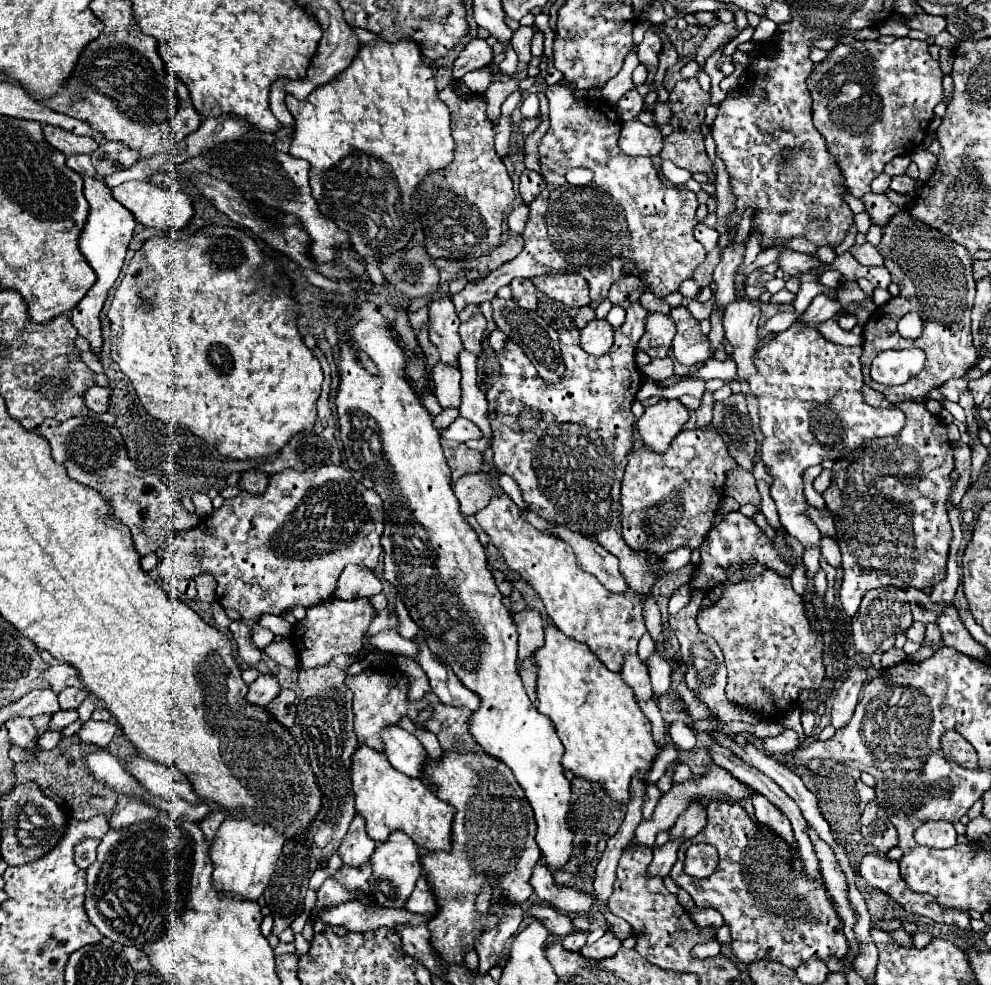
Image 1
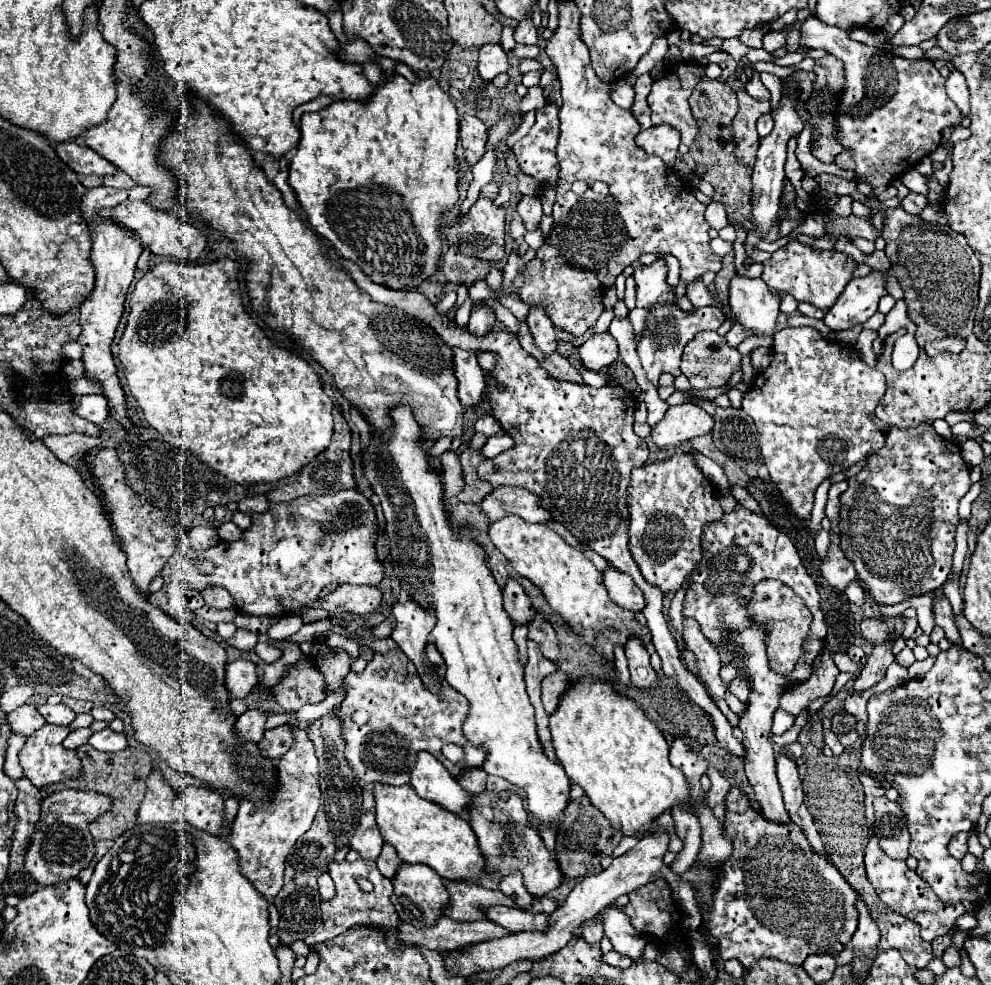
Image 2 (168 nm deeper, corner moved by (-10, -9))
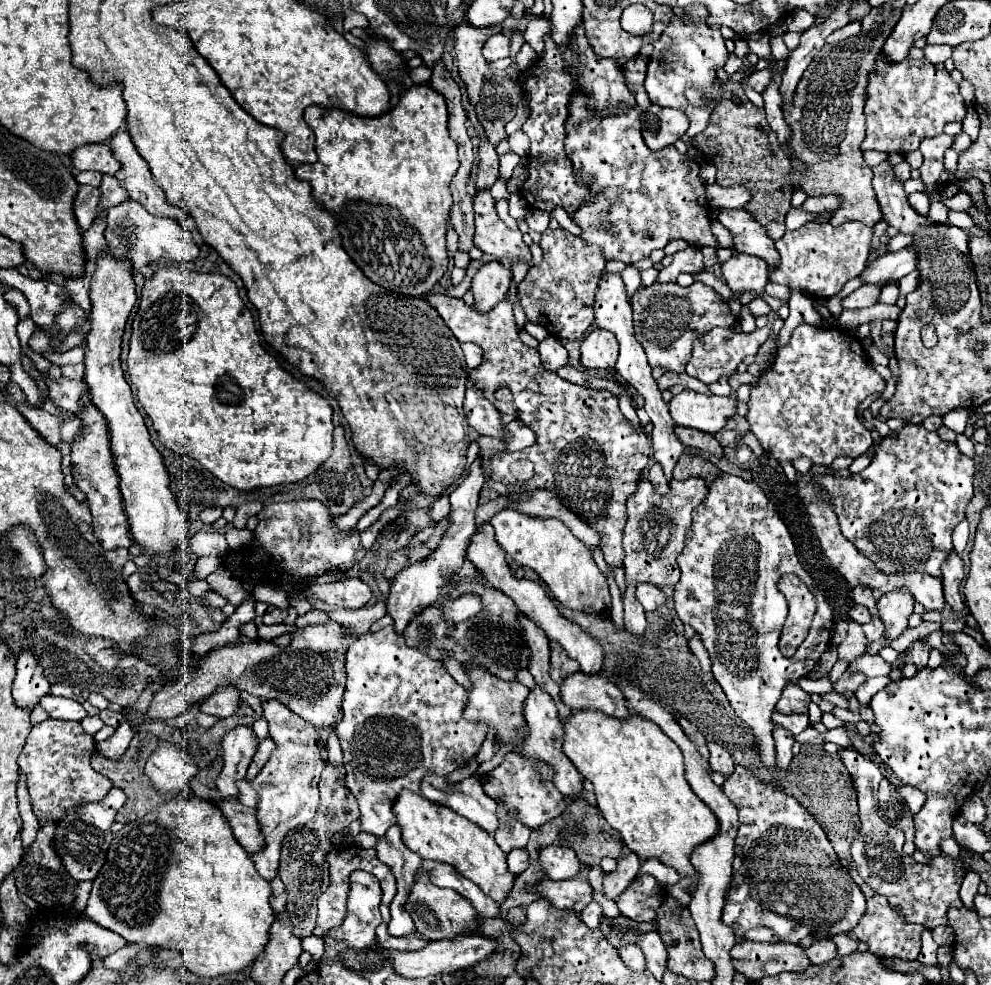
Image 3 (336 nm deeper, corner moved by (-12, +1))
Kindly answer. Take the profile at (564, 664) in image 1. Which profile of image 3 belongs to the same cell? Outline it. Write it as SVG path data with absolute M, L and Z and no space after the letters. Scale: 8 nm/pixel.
M579 711L573 713L569 721L565 721L563 751L573 761L577 771L595 785L599 811L603 813L607 823L621 835L625 847L637 853L637 857L643 861L657 857L667 867L673 867L681 879L689 877L693 881L689 885L689 893L693 893L697 887L697 869L691 865L691 853L701 843L711 841L719 833L719 829L715 813L705 803L701 803L701 799L685 781L685 765L677 745L673 745L673 741L669 741L657 729L657 725L637 717L635 713L631 713L629 719L621 721L599 711Z

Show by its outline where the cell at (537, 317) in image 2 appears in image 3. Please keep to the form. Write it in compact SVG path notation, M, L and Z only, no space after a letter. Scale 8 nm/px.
M547 337L545 341L539 343L539 355L541 355L541 363L545 367L545 371L557 371L559 367L563 367L567 363L567 351L561 345L561 341L557 341L555 337Z

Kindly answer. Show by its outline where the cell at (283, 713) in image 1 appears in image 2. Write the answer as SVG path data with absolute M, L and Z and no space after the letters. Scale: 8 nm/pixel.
M285 723L273 729L267 729L263 739L259 741L259 745L263 747L263 755L267 755L269 759L279 759L283 753L287 753L293 745L295 745L295 737L293 737L295 725L293 723Z

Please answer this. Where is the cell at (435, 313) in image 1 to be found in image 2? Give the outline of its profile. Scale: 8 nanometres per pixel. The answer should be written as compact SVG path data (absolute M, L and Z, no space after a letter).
M453 347L453 363L455 363L455 377L459 383L459 399L463 407L477 405L485 389L483 369L477 363L477 353Z

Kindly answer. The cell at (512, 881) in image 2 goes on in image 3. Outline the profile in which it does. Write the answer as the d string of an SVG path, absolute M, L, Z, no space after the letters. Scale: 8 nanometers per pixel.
M513 849L509 855L507 855L507 863L509 863L509 871L519 875L527 869L527 859L529 859L529 853L527 849Z

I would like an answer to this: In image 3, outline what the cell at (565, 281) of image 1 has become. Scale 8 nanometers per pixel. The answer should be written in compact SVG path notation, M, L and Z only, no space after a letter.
M547 229L539 245L543 249L543 261L531 267L527 277L519 283L519 303L527 321L545 327L549 335L557 339L577 341L593 323L593 297L601 279L601 269L605 269L603 251L597 245L587 245L565 229Z

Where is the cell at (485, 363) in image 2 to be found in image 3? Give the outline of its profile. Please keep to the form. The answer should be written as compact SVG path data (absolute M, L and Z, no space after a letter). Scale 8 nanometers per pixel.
M461 343L461 347L463 347L463 353L465 353L467 367L469 367L469 369L479 367L479 365L481 365L481 359L483 359L481 347L477 347L475 343Z

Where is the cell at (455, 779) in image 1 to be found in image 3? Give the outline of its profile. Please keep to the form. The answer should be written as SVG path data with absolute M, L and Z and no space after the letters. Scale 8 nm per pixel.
M549 845L549 849L541 851L539 861L541 861L541 867L545 869L547 877L553 881L573 879L581 871L577 855L573 853L573 849L567 849L567 847Z

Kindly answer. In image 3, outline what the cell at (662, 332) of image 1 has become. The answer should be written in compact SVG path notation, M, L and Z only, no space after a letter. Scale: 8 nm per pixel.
M697 281L689 287L681 287L677 283L653 283L651 287L641 287L633 293L631 307L635 337L641 341L649 365L675 373L685 371L697 337L705 335L713 327L733 327L737 323L727 301L715 289Z

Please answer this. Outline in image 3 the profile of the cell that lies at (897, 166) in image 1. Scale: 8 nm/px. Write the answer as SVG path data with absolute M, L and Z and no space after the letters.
M809 221L795 231L787 231L775 243L781 255L781 265L769 275L769 281L787 285L791 289L803 289L819 299L829 299L837 295L849 279L857 277L865 269L871 249L871 235L873 229L857 221L847 221L837 227L833 227L829 221Z

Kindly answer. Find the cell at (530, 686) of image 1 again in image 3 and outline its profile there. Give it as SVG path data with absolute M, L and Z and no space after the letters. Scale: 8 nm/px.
M581 671L573 673L573 677L561 685L561 699L573 711L591 709L617 719L629 717L625 695L611 679L603 675L585 675Z

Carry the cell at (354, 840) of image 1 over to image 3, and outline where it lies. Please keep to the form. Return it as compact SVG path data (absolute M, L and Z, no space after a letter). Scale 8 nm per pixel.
M383 627L377 633L359 635L345 655L347 691L343 699L343 721L335 727L345 765L345 785L355 795L361 811L361 829L383 837L391 825L395 825L393 803L401 789L419 793L419 785L425 775L447 775L459 765L477 755L485 741L487 723L473 723L463 717L467 705L467 691L455 683L441 661L429 659L425 653L405 645L405 639L395 633L393 627Z

